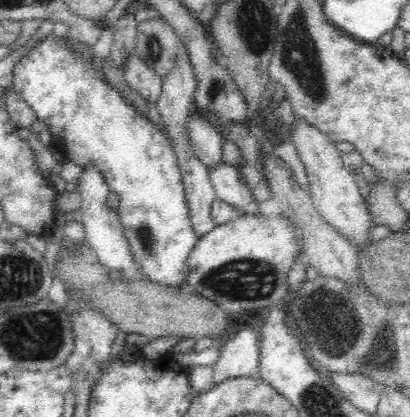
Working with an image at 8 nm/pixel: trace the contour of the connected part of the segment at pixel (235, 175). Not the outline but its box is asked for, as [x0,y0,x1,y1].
[208,161,261,215]

